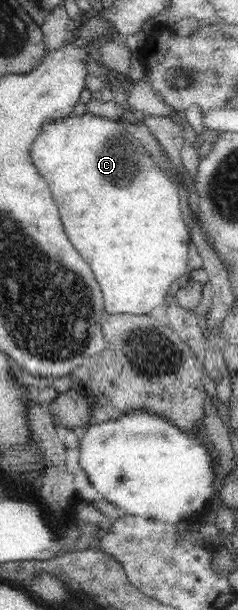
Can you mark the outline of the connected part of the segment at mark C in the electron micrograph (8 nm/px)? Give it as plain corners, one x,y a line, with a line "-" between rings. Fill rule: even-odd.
84,113
82,116
76,114
54,121
54,123
46,123
42,127
42,131
37,135
34,143
32,143
29,153
32,163
41,178
48,183
58,211
60,211
60,219
64,225
64,233
72,243
72,247
78,251
78,255
90,265
92,275
102,291
102,299
104,299
104,311
106,315
126,314
126,315
148,315
150,311
158,307
167,305
169,287
174,281
181,279
187,272
188,262
188,234
184,228
184,219
180,213
180,198
178,198
178,189
169,177
156,167
156,164
150,159
148,152
140,145
140,142
132,135
123,125
111,119
96,116
94,114

